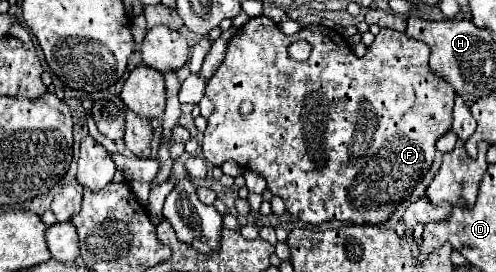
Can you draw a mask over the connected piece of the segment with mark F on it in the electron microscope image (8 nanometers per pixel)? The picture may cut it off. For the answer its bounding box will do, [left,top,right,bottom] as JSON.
[202,16,454,224]

